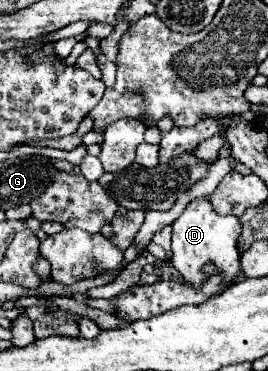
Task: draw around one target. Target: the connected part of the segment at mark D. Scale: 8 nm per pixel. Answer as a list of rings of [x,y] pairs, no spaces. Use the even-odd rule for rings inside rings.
[[[198,198],[186,206],[182,216],[172,224],[172,266],[182,274],[182,278],[194,286],[200,288],[210,274],[204,272],[206,264],[214,264],[214,274],[222,276],[226,286],[232,286],[242,276],[240,268],[240,254],[236,248],[236,216],[218,216],[206,198]]]

